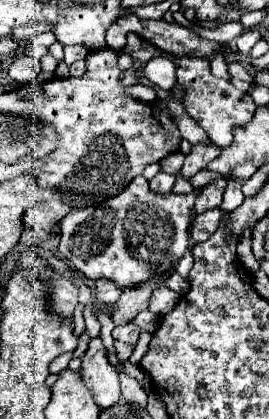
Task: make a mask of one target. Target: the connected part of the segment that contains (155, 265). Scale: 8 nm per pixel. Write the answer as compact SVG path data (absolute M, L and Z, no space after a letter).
M143 175L135 177L117 197L105 201L105 205L93 205L91 217L89 209L67 213L59 223L59 251L87 279L97 281L103 277L113 281L121 291L133 289L143 281L169 273L189 249L187 229L199 193L201 189L193 189L187 195L159 195L149 189L149 181Z

